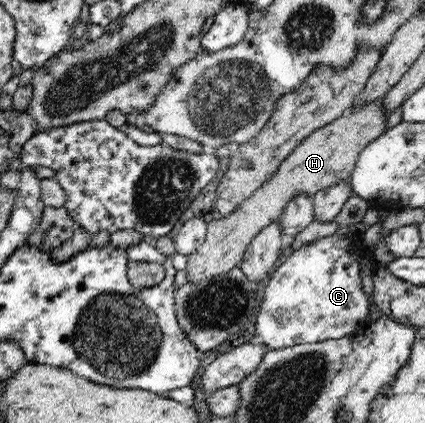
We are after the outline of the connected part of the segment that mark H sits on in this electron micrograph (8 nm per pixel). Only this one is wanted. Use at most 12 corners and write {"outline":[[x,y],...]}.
{"outline":[[380,100],[314,130],[250,198],[208,223],[193,284],[240,266],[295,196],[349,180],[385,130]]}

